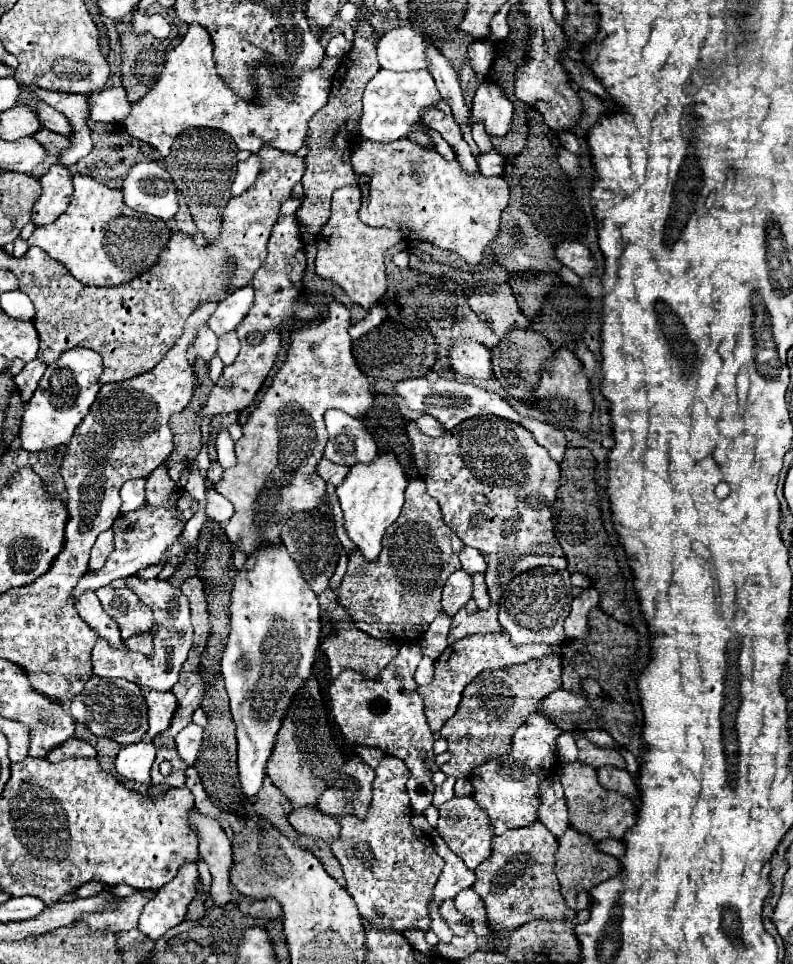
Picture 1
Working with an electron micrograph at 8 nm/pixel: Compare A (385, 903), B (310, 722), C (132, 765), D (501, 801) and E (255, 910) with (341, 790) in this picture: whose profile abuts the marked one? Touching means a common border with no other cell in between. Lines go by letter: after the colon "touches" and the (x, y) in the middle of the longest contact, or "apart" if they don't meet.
A: touches (367, 807)
B: touches (330, 785)
C: apart
D: apart
E: apart

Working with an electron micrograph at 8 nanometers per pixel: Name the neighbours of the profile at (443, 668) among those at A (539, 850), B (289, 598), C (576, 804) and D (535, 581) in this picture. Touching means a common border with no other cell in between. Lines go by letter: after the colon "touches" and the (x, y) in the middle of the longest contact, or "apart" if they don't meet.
A: apart
B: apart
C: apart
D: touches (527, 643)

